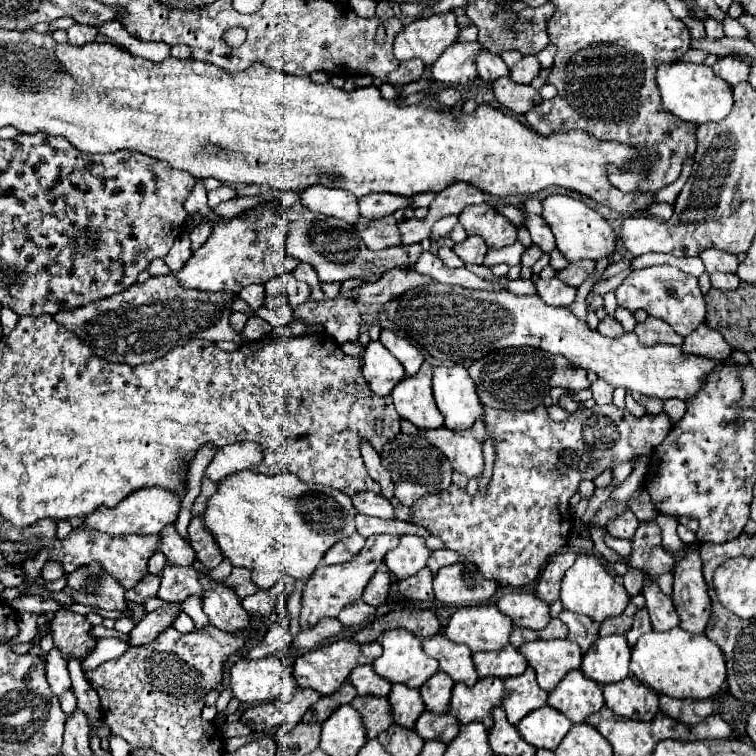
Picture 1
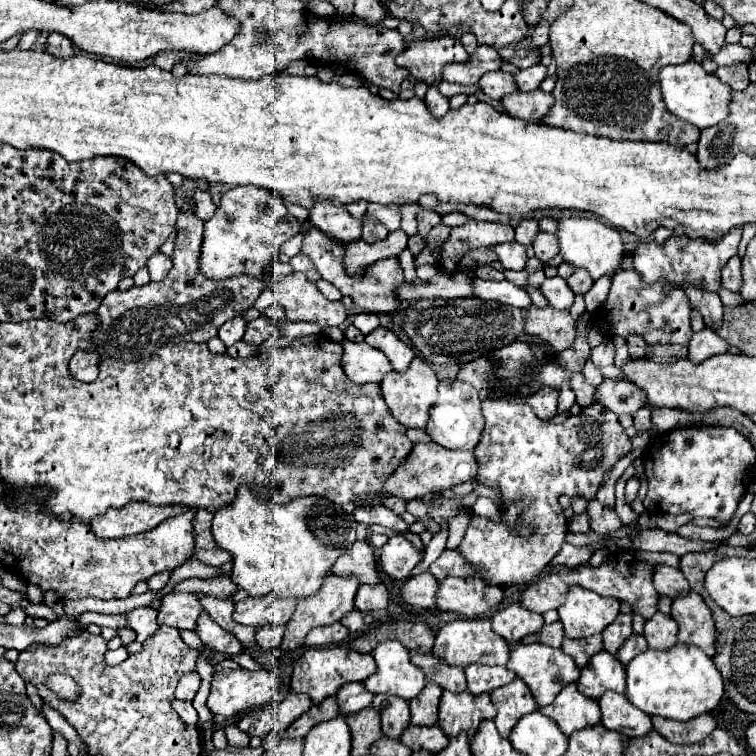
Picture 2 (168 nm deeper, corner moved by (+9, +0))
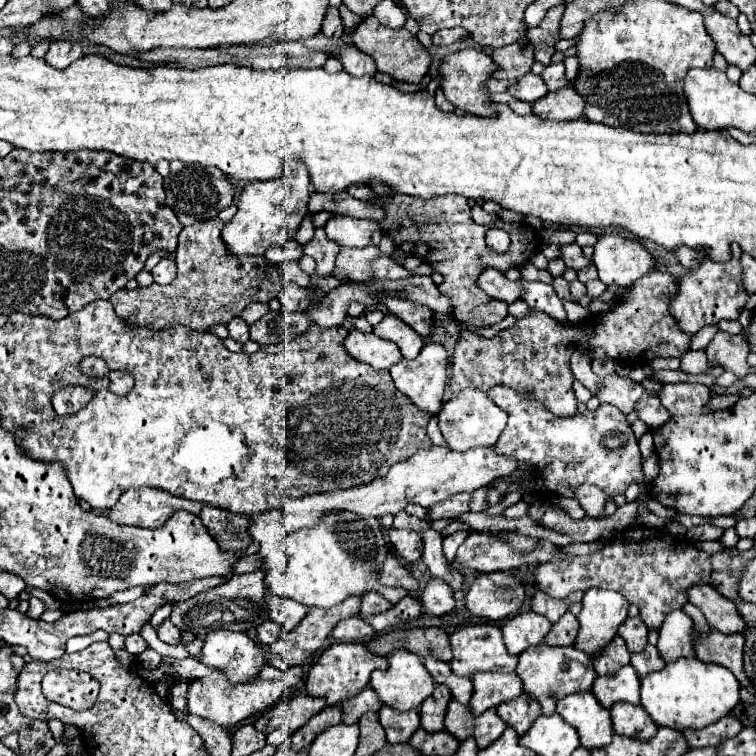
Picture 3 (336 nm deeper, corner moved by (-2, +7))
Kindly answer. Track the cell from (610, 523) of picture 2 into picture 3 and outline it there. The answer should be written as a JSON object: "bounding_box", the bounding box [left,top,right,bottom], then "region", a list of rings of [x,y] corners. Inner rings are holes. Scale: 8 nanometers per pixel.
{"bounding_box":[575,485,607,519],"region":[[[579,485],[575,487],[575,499],[581,503],[581,507],[585,509],[587,517],[593,517],[593,519],[605,519],[605,501],[607,501],[607,495],[593,487],[593,485]]]}

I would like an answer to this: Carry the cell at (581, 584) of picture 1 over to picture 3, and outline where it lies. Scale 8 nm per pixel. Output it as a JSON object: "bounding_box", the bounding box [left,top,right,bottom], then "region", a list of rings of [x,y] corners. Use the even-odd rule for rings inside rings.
{"bounding_box":[575,589,629,657],"region":[[[589,589],[581,601],[579,633],[575,647],[589,657],[599,653],[615,635],[619,625],[627,619],[629,601],[605,589]]]}

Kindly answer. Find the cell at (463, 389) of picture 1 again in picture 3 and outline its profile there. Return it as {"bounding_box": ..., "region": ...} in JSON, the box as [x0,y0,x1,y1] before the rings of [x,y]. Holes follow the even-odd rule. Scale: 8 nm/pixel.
{"bounding_box":[437,389,507,451],"region":[[[463,389],[459,395],[451,397],[443,403],[437,413],[439,429],[453,451],[467,451],[473,447],[493,447],[507,425],[507,413],[501,411],[483,391],[479,389]]]}

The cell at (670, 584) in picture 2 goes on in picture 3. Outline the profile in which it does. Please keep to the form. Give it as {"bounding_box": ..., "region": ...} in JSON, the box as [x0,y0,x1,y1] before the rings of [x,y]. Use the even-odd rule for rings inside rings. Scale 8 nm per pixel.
{"bounding_box":[687,585,745,635],"region":[[[693,585],[687,591],[687,595],[689,595],[689,603],[701,609],[701,613],[705,615],[711,627],[723,631],[725,635],[743,633],[745,623],[739,617],[735,605],[729,599],[721,597],[711,585]]]}

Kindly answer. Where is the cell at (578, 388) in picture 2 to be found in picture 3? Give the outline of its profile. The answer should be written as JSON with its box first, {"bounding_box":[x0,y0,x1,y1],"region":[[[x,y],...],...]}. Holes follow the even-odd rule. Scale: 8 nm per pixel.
{"bounding_box":[599,375,643,413],"region":[[[607,375],[603,381],[603,389],[599,389],[599,401],[603,403],[611,403],[615,407],[621,409],[621,413],[631,413],[635,401],[643,395],[643,387],[637,381],[619,377],[619,375]]]}

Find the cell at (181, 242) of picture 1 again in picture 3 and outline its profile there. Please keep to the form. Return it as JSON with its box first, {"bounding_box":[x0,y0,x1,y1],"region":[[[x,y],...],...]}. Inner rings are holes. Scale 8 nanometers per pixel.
{"bounding_box":[151,259,177,285],"region":[[[163,259],[159,261],[159,265],[155,265],[155,269],[151,271],[153,273],[153,279],[155,283],[161,283],[161,285],[167,285],[175,279],[175,273],[177,273],[177,265],[173,259]]]}

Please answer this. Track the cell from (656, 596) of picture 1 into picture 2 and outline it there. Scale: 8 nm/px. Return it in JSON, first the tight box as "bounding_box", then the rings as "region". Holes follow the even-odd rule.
{"bounding_box":[644,612,676,650],"region":[[[658,612],[652,616],[652,620],[646,622],[644,626],[644,638],[648,640],[648,648],[658,648],[658,650],[668,650],[676,644],[676,622],[672,616],[666,616]]]}

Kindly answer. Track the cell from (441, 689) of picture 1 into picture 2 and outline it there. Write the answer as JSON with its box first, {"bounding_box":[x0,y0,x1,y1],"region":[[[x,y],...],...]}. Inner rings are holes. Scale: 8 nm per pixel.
{"bounding_box":[410,684,442,726],"region":[[[426,684],[424,692],[410,702],[410,722],[414,726],[436,726],[438,724],[438,702],[442,688],[438,684]]]}

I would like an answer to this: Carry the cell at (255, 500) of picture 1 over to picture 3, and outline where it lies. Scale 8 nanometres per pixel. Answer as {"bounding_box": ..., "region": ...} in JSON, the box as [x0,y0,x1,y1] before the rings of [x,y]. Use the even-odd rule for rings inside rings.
{"bounding_box":[251,509,407,609],"region":[[[269,509],[251,517],[251,539],[259,543],[259,557],[263,561],[265,585],[271,593],[295,599],[307,607],[329,609],[349,595],[363,595],[365,591],[379,591],[391,603],[407,595],[403,587],[383,587],[375,571],[383,563],[387,541],[383,541],[381,525],[375,517],[359,517],[357,513],[331,511],[323,513],[315,527],[289,531],[289,521],[279,509]],[[280,554],[287,557],[287,567],[280,570]]]}

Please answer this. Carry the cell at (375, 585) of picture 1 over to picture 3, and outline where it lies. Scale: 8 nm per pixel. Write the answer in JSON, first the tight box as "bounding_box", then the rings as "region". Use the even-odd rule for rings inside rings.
{"bounding_box":[361,591,391,615],"region":[[[371,591],[371,593],[365,593],[363,595],[363,603],[361,603],[361,615],[373,615],[373,613],[381,613],[381,611],[387,611],[391,609],[391,601],[383,599],[381,593],[377,591]]]}

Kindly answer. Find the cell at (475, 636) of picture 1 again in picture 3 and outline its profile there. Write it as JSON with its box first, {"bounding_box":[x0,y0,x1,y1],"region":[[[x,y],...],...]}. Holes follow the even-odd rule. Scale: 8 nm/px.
{"bounding_box":[451,623,517,675],"region":[[[493,623],[457,629],[451,635],[451,649],[451,669],[459,675],[473,675],[477,671],[513,671],[517,667],[517,657],[507,653],[503,633]]]}

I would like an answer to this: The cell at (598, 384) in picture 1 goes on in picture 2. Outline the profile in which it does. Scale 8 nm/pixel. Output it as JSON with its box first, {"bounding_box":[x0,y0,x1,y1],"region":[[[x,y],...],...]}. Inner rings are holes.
{"bounding_box":[598,380,646,414],"region":[[[606,380],[598,390],[598,402],[614,414],[630,414],[646,406],[646,394],[628,380]]]}

